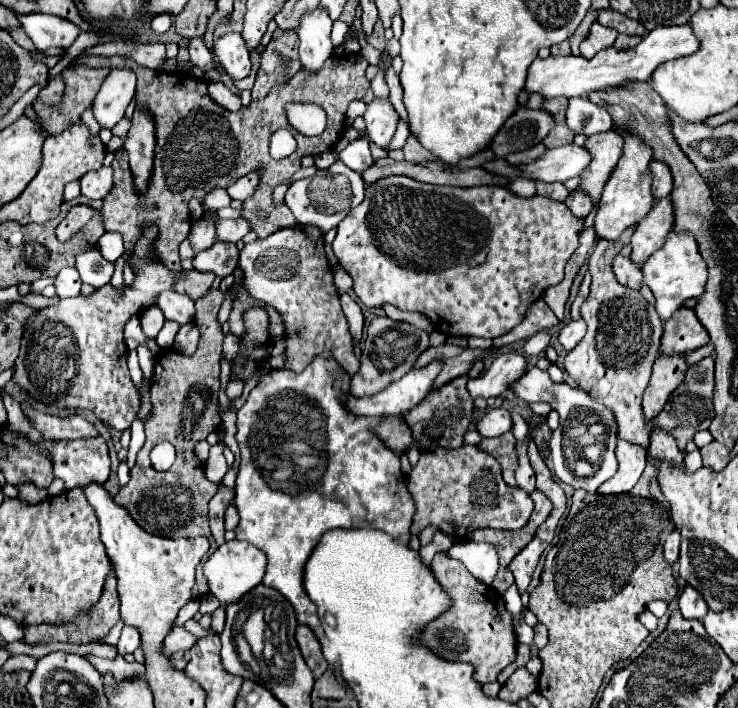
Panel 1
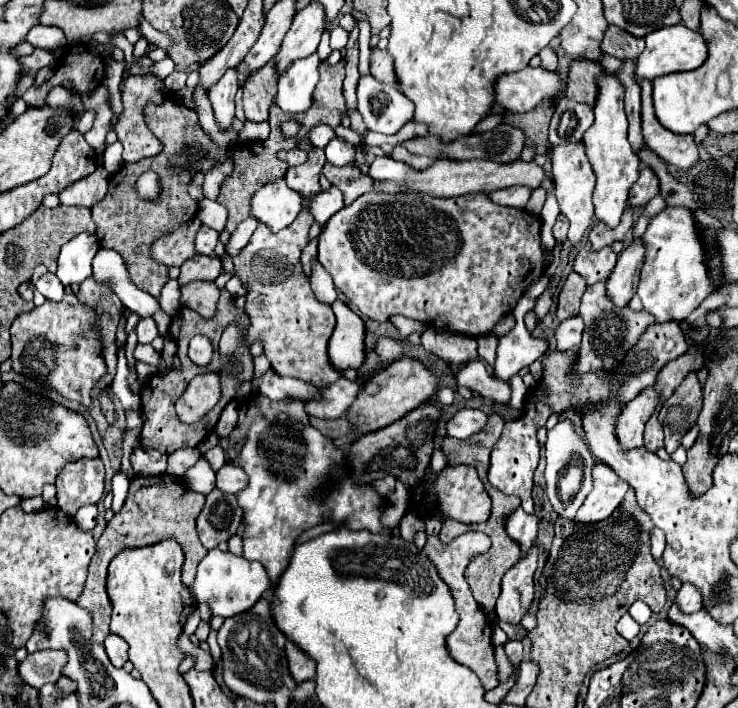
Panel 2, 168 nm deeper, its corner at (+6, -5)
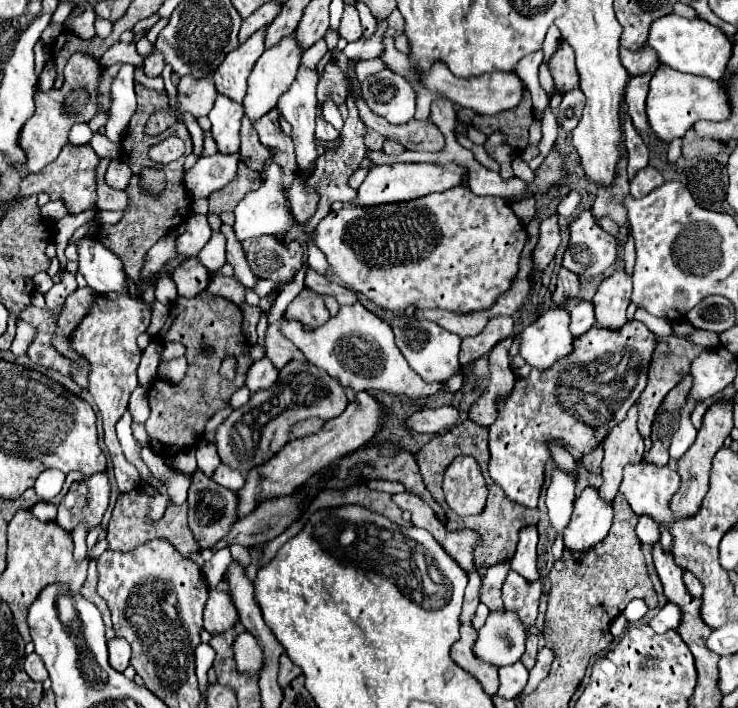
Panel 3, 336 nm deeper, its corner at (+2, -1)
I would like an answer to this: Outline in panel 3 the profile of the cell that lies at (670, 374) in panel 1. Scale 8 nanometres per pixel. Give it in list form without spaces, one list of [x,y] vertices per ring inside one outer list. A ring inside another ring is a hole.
[[[633,405],[627,417],[613,427],[613,431],[603,441],[603,463],[601,477],[603,483],[599,487],[599,497],[605,503],[611,503],[621,485],[623,467],[629,463],[639,463],[645,451],[643,437],[637,431],[637,405]]]

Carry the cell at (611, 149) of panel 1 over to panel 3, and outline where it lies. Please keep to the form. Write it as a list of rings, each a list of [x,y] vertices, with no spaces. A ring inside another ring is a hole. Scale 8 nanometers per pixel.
[[[569,193],[559,205],[557,205],[557,213],[559,215],[563,215],[563,217],[573,217],[573,213],[575,213],[575,209],[579,207],[579,203],[581,203],[581,197],[579,197],[579,193]]]

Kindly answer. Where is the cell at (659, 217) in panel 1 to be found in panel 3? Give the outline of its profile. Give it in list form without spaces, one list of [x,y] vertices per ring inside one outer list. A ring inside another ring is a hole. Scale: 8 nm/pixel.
[[[615,271],[611,277],[607,277],[595,297],[595,321],[603,329],[619,329],[627,323],[625,319],[625,309],[631,303],[631,277],[625,275],[625,271]]]

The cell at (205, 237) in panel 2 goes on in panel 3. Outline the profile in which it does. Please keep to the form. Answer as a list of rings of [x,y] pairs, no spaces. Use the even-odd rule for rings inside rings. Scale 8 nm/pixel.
[[[191,215],[187,221],[187,229],[183,235],[175,239],[175,251],[183,253],[187,257],[195,257],[203,245],[211,237],[211,227],[207,223],[205,215]]]

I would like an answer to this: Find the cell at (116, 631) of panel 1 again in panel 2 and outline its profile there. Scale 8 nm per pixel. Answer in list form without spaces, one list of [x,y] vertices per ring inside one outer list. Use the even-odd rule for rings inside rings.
[[[40,650],[29,653],[19,665],[19,677],[35,687],[41,689],[49,681],[57,681],[61,677],[63,667],[67,665],[67,651],[65,650]]]

